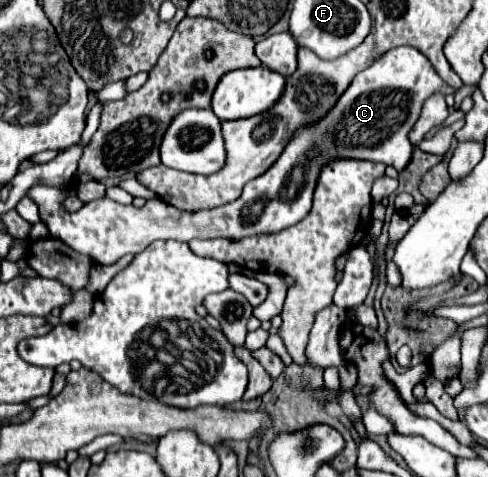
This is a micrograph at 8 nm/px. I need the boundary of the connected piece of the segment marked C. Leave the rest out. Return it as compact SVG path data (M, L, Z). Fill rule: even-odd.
M399 46L385 52L379 60L375 60L375 64L355 76L337 106L319 124L297 130L297 136L293 136L279 160L265 174L247 182L243 194L235 202L213 210L181 212L179 208L165 204L161 198L147 200L143 208L123 206L109 198L99 198L85 204L77 212L65 212L61 208L63 190L59 188L33 186L29 196L39 204L41 220L47 222L51 236L89 256L95 264L115 264L127 254L143 252L155 240L241 240L281 232L309 214L313 188L325 160L341 156L383 162L395 166L399 172L407 168L413 156L409 132L419 120L425 100L435 92L447 94L447 90L449 86L419 50Z

